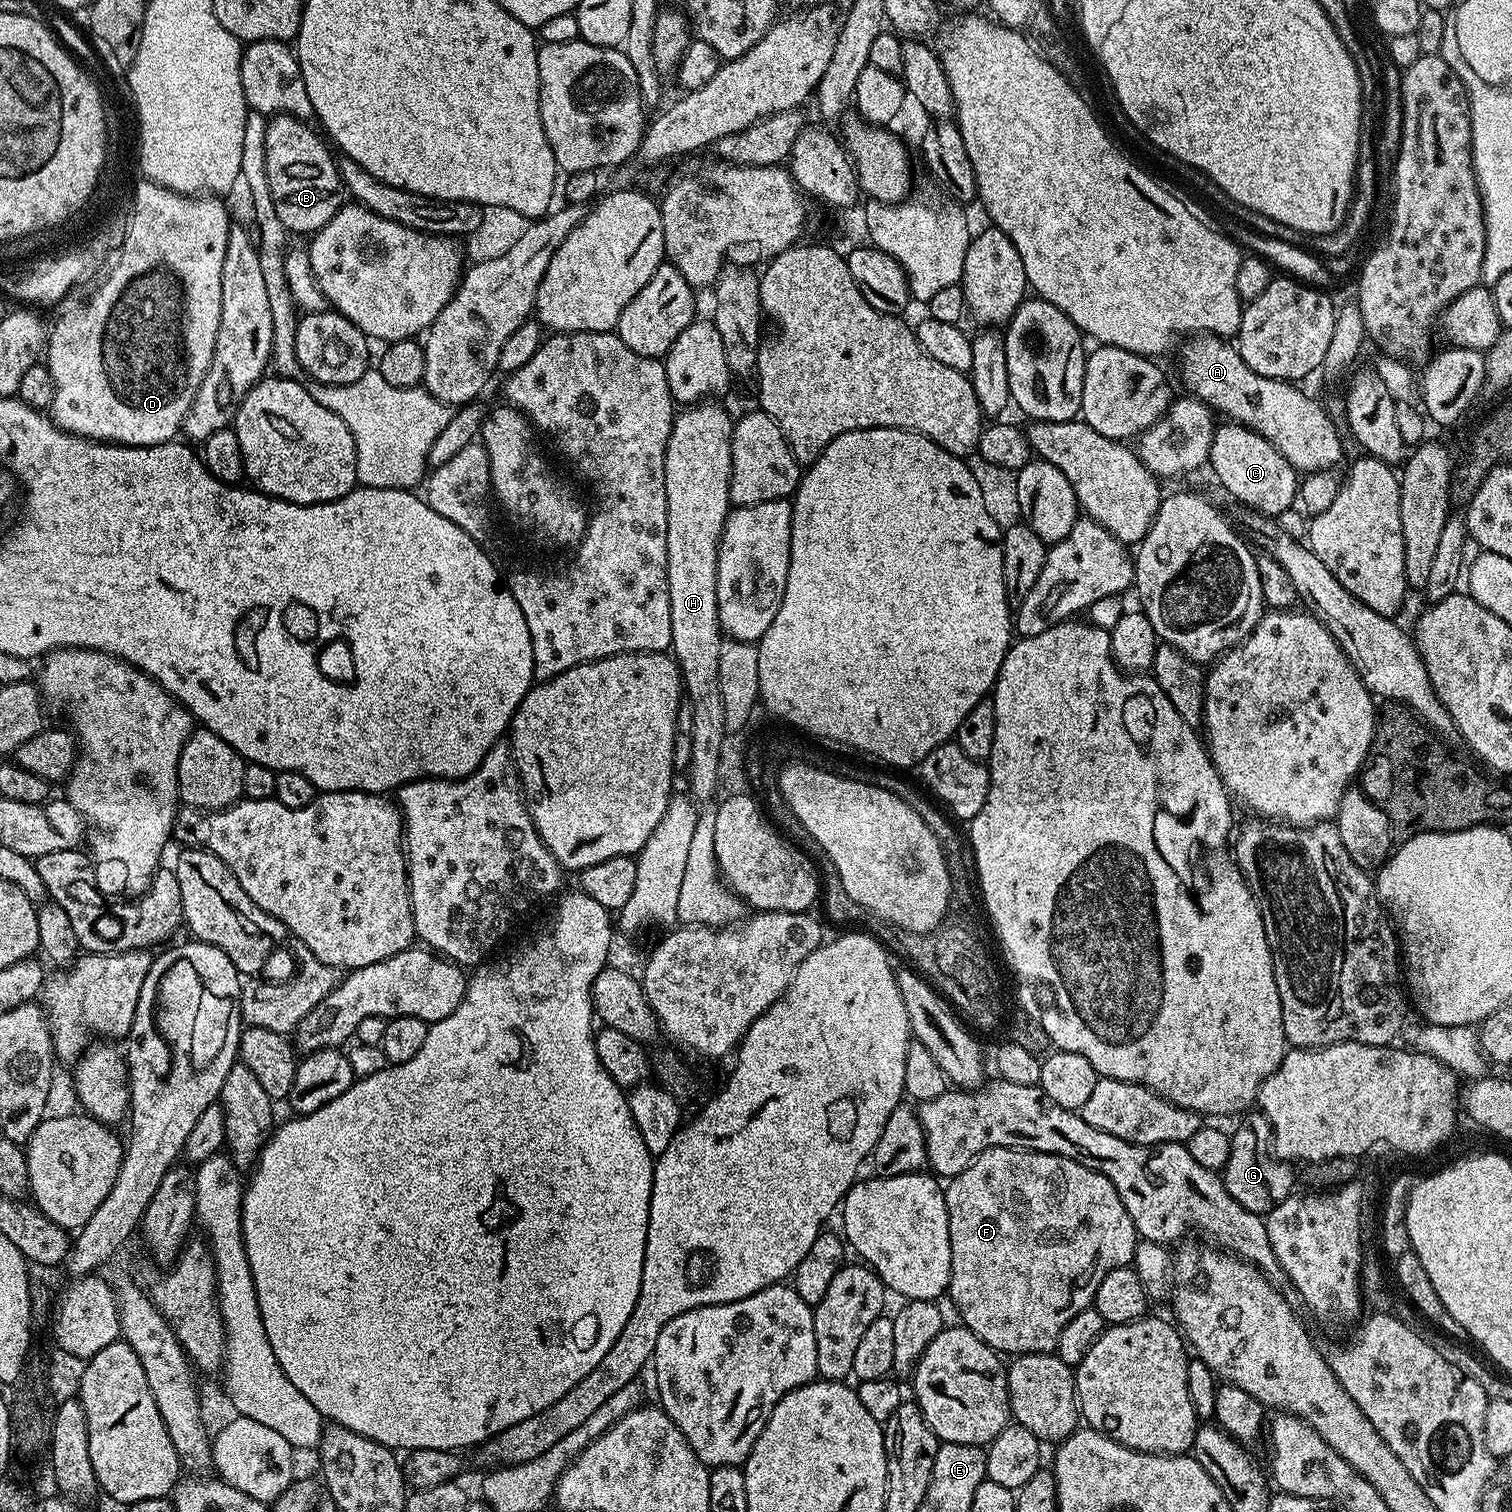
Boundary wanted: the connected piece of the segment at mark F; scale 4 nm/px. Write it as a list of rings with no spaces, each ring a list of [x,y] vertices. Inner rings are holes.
[[[987,1148],[970,1162],[970,1166],[966,1166],[966,1170],[947,1181],[944,1197],[950,1226],[950,1282],[947,1295],[952,1296],[953,1306],[960,1311],[959,1323],[1000,1354],[1055,1353],[1060,1331],[1066,1326],[1066,1322],[1070,1322],[1074,1314],[1082,1314],[1082,1310],[1093,1307],[1102,1278],[1106,1278],[1110,1270],[1129,1267],[1135,1258],[1138,1243],[1136,1227],[1130,1214],[1126,1214],[1126,1206],[1122,1206],[1120,1191],[1114,1186],[1114,1182],[1065,1156],[1026,1152],[1022,1148]]]

